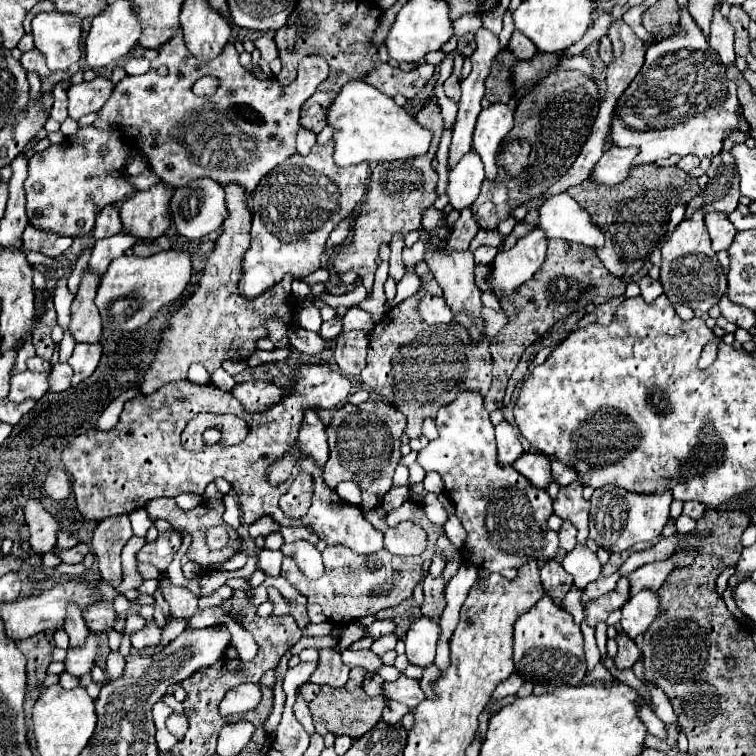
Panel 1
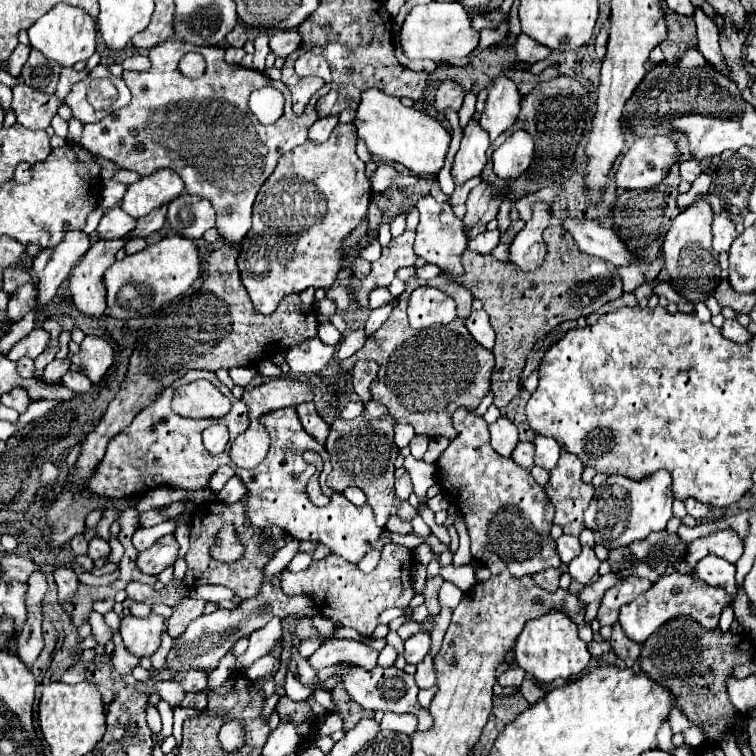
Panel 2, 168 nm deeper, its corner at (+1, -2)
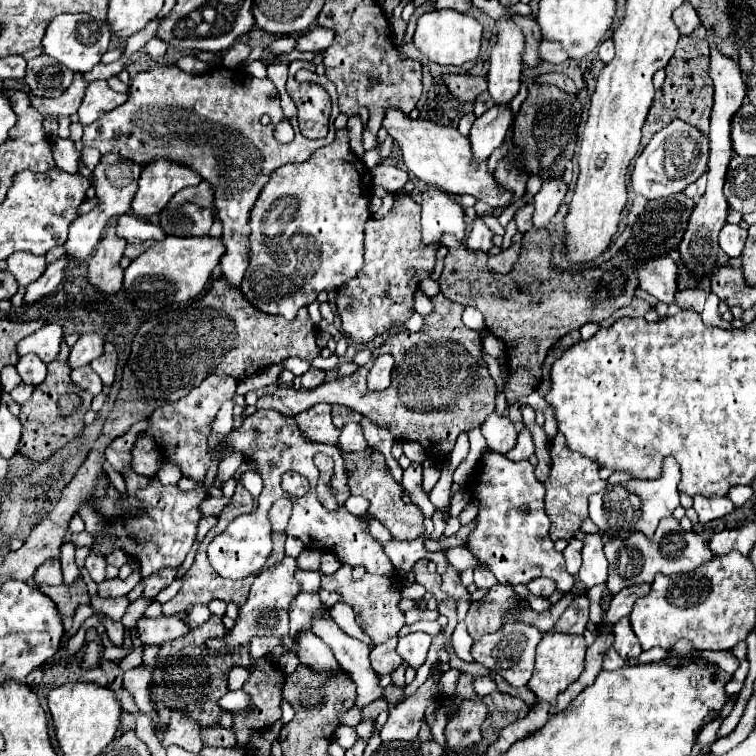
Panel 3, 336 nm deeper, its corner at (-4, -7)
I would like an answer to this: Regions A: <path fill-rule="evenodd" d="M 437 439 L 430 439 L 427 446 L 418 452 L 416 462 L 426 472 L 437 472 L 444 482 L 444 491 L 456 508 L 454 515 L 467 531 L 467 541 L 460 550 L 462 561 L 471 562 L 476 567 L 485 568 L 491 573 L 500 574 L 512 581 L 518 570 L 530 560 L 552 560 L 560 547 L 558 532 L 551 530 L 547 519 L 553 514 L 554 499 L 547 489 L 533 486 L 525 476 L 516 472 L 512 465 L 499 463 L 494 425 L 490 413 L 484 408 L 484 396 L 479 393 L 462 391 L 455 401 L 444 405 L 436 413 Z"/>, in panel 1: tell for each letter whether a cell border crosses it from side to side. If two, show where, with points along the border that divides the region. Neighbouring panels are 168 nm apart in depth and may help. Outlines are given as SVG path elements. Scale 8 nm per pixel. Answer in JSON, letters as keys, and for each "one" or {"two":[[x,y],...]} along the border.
{"A":"one"}

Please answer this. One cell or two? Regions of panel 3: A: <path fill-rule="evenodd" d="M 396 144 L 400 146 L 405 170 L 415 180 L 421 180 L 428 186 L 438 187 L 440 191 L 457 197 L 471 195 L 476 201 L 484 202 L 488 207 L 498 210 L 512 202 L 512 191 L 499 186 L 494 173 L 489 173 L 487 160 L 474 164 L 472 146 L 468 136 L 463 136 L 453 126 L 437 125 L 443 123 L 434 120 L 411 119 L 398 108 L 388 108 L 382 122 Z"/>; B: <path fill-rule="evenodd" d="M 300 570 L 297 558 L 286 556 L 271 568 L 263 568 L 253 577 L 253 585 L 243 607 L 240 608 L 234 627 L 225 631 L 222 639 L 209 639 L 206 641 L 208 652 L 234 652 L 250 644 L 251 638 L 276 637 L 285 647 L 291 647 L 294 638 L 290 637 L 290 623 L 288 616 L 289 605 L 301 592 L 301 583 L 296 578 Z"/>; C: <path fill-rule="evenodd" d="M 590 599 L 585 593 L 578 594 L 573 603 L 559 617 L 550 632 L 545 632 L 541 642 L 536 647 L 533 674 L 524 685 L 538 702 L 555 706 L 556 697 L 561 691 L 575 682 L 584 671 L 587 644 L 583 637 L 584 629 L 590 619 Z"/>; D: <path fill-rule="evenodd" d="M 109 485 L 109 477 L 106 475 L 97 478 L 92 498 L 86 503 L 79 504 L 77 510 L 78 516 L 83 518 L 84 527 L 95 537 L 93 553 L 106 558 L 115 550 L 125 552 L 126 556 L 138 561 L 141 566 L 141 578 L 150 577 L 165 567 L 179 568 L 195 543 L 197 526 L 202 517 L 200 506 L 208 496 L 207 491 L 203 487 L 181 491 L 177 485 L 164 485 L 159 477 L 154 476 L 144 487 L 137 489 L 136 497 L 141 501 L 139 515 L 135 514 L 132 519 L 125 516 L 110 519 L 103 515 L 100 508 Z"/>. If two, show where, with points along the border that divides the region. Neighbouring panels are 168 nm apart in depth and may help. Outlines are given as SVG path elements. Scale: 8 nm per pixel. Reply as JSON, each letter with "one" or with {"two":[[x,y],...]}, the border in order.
{"A":"one","B":"one","C":{"two":[[549,632],[565,633],[581,634]]},"D":"one"}

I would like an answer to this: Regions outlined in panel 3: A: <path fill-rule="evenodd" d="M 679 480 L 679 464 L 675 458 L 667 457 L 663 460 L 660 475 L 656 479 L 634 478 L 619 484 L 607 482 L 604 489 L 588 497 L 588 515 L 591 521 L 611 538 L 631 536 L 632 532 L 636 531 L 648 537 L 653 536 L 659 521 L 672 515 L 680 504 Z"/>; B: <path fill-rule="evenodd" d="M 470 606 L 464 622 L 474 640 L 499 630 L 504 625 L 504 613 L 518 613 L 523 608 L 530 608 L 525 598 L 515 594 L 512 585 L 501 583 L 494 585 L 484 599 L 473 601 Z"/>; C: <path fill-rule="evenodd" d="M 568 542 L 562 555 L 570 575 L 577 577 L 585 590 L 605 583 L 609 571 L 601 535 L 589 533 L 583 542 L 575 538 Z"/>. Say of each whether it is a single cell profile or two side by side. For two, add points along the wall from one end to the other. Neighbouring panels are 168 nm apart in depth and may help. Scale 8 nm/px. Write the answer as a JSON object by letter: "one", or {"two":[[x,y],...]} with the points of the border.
{"A":"one","B":"one","C":{"two":[[582,542],[580,548],[581,564],[577,571],[577,576]]}}

